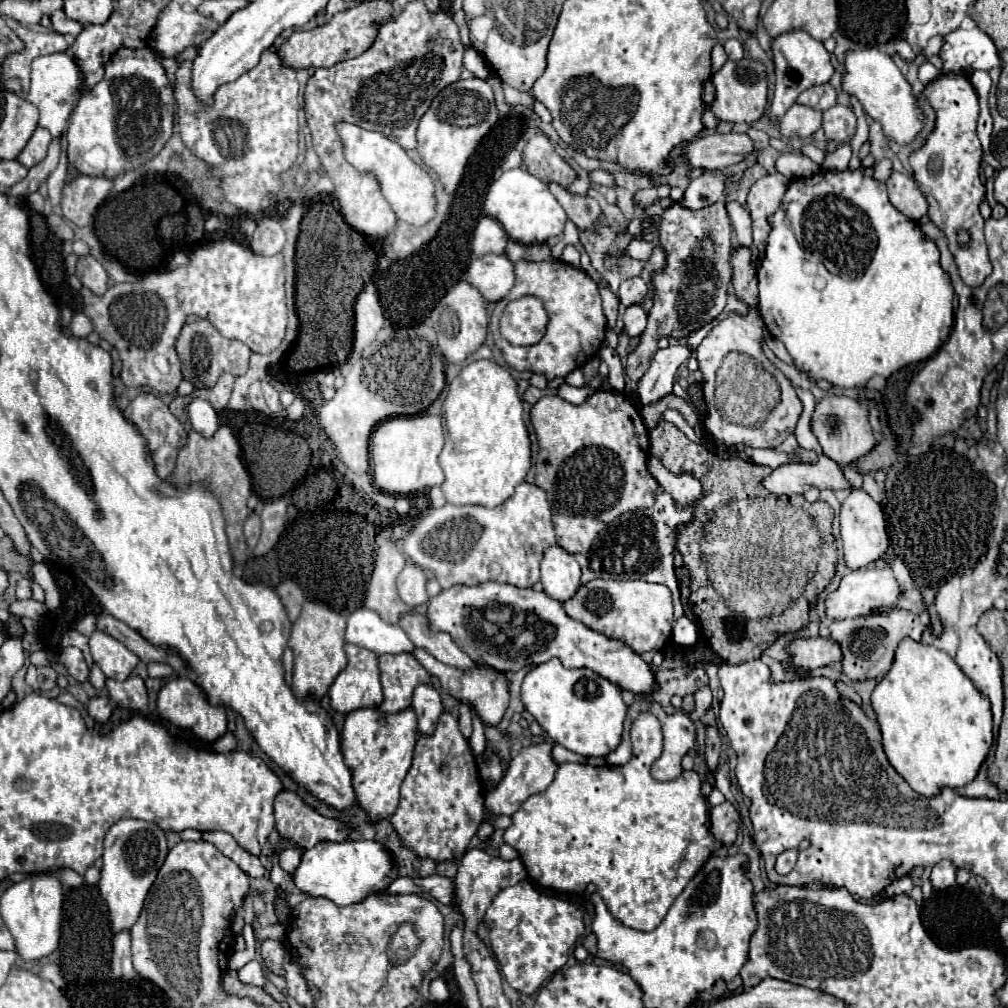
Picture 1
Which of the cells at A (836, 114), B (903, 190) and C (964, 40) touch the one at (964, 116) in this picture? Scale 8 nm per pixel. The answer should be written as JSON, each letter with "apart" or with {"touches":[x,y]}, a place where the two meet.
{"A":"apart","B":{"touches":[921,191]},"C":{"touches":[955,72]}}

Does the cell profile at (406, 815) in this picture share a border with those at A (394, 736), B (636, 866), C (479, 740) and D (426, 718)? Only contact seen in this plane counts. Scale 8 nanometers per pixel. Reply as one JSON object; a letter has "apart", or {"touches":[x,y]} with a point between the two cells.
{"A":{"touches":[405,775]},"B":{"touches":[510,822]},"C":{"touches":[470,748]},"D":{"touches":[434,726]}}

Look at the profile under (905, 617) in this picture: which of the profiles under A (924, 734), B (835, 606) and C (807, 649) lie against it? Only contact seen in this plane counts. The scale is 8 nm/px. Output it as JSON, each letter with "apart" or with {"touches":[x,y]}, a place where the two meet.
{"A":{"touches":[895,651]},"B":{"touches":[864,615]},"C":{"touches":[840,647]}}

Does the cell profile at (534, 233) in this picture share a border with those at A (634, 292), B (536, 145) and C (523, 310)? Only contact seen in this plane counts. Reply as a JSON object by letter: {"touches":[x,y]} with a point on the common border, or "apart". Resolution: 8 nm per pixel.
{"A":"apart","B":{"touches":[536,176]},"C":"apart"}

